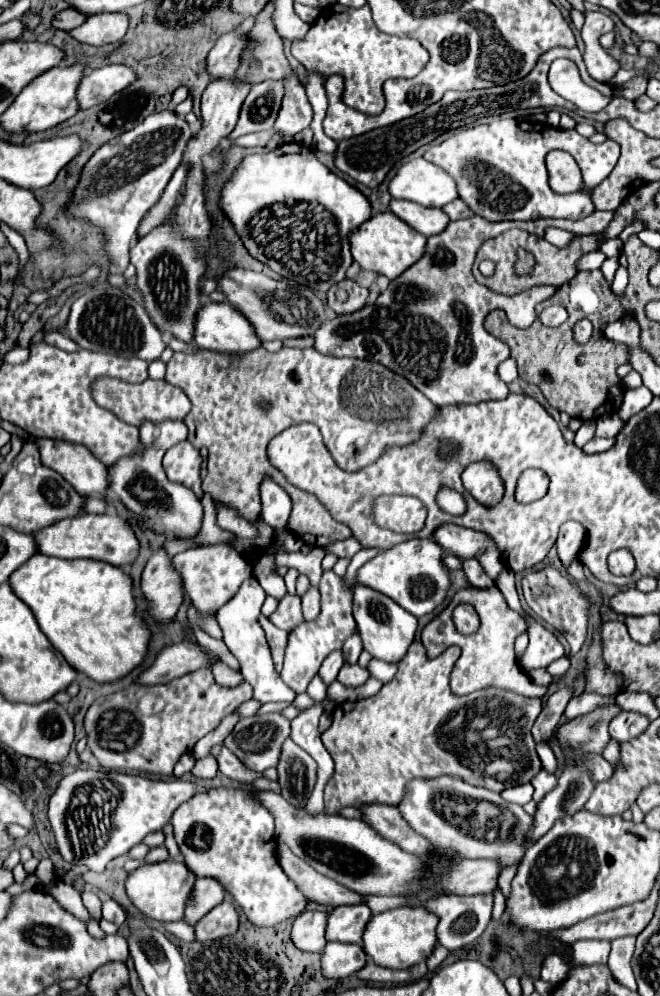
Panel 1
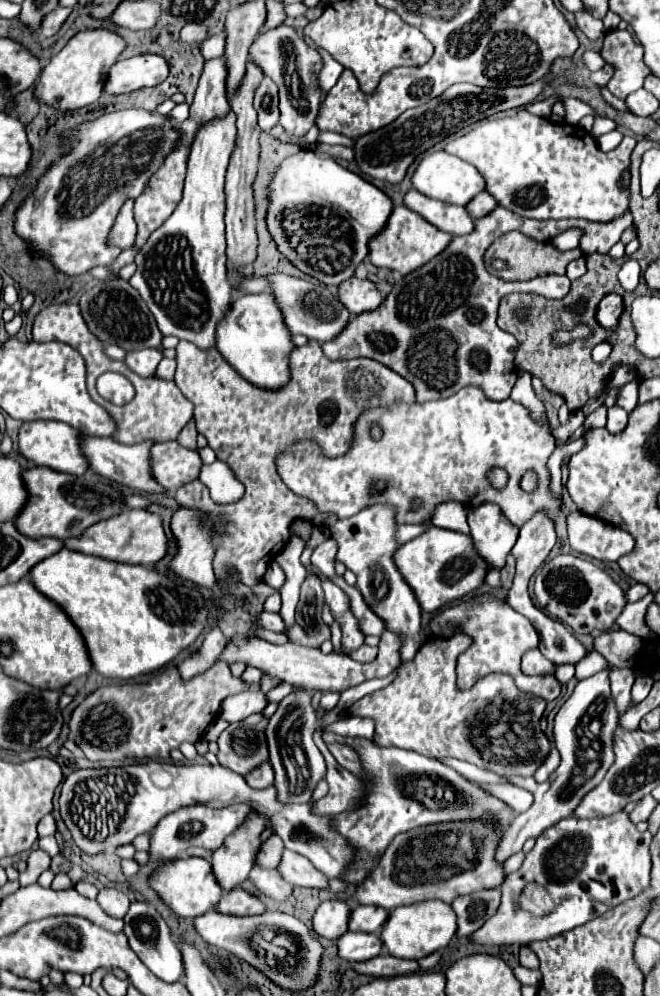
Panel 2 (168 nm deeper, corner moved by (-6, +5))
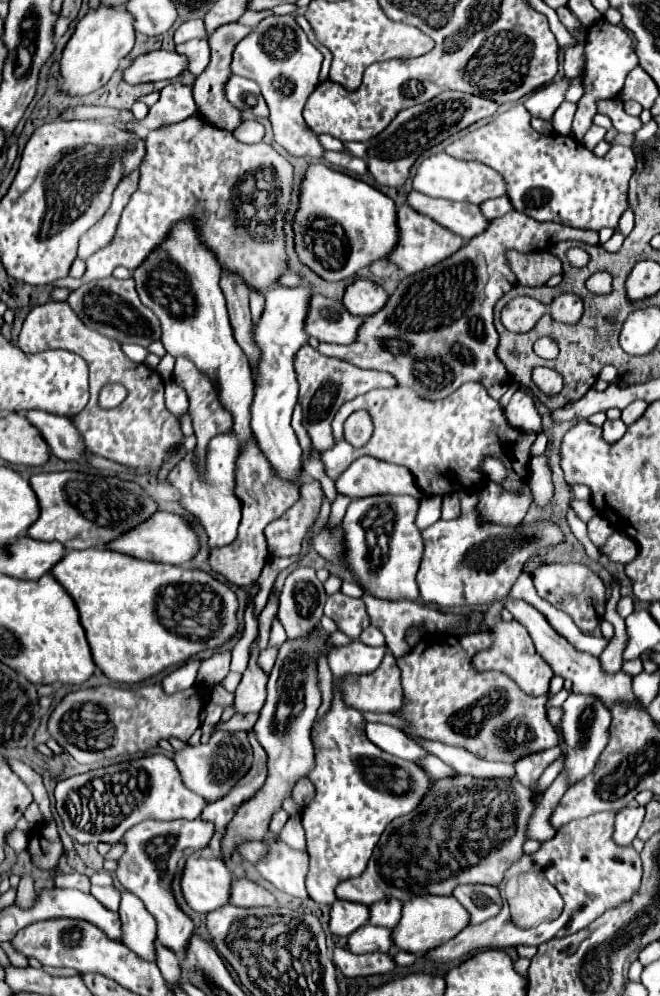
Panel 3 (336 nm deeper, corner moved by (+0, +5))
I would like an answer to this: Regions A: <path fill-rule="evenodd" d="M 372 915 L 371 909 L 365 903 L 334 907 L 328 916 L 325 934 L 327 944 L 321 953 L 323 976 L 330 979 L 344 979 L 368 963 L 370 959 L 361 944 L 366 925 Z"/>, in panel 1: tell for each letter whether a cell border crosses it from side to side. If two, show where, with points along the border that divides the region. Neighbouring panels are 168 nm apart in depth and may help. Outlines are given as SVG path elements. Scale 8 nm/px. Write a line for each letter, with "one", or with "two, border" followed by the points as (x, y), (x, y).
A: two, border (327, 941), (351, 942), (360, 945)

